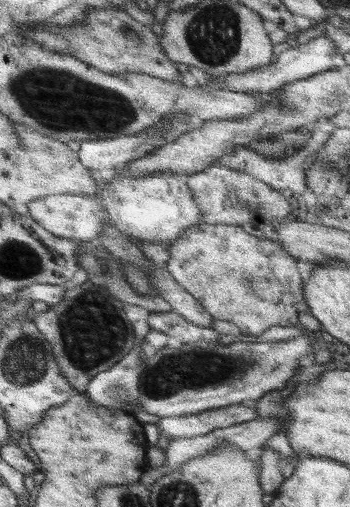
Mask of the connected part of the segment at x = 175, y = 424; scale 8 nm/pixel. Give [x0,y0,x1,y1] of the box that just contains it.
[160,400,258,437]

